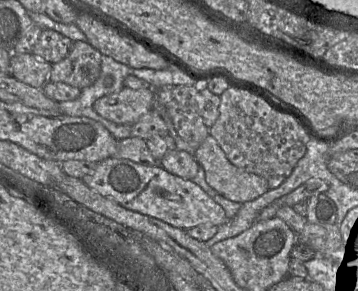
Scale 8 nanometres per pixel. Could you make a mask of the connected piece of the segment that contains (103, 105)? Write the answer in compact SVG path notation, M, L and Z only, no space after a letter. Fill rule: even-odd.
M151 87L131 89L105 95L95 101L94 110L103 118L116 124L132 126L154 108L155 90Z

